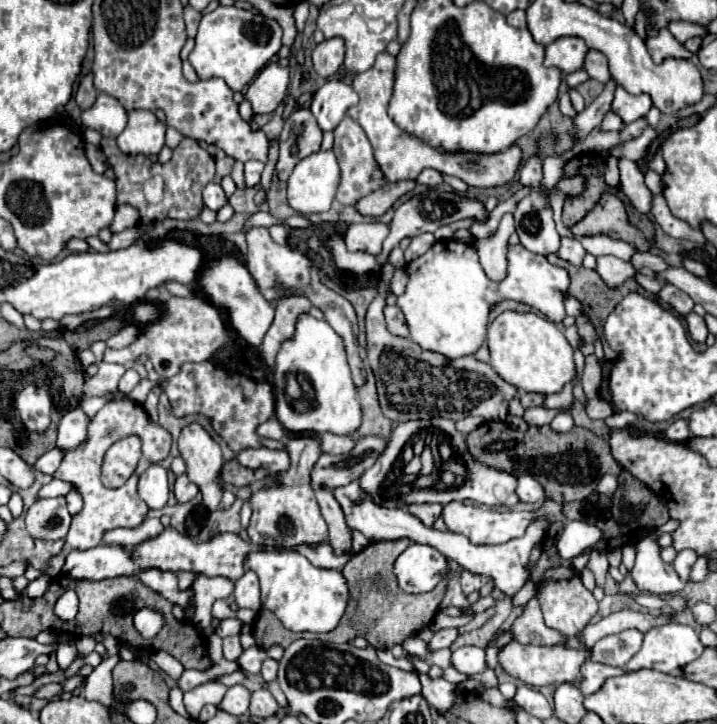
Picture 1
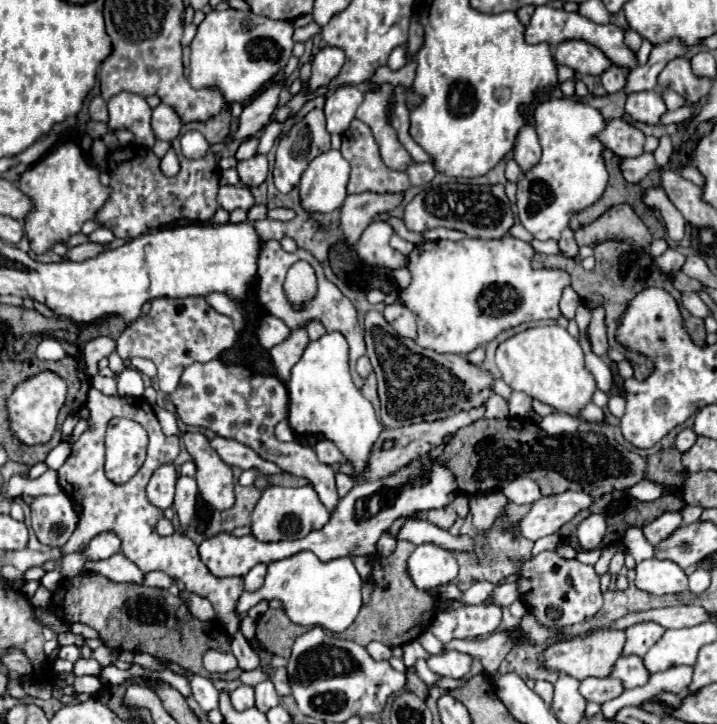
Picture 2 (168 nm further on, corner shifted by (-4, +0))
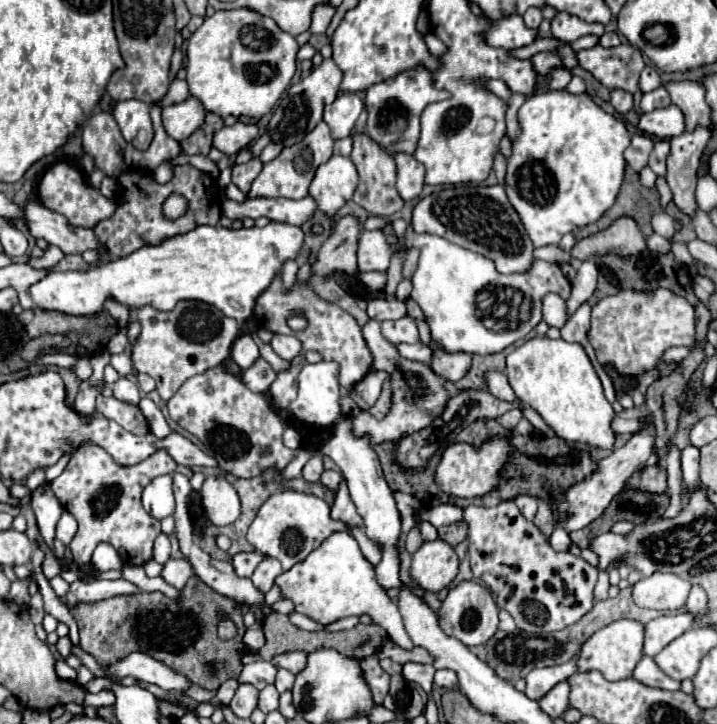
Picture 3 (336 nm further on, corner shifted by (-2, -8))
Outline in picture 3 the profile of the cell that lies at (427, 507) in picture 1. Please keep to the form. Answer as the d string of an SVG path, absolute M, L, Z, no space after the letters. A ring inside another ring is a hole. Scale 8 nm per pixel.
M458 521L458 523L452 523L452 525L446 525L446 527L438 527L438 537L442 541L446 541L448 545L456 547L460 541L464 541L466 537L466 521Z

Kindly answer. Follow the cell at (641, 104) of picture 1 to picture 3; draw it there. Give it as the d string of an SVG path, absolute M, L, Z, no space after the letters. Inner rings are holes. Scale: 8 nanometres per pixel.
M674 105L666 109L654 109L650 113L640 115L638 129L656 139L672 139L684 133L684 115Z

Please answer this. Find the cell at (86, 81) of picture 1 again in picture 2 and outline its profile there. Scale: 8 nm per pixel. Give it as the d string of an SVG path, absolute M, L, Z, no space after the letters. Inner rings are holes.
M98 95L90 101L90 107L88 107L88 113L90 113L90 119L94 121L102 121L102 123L108 123L108 107L106 107L106 101Z

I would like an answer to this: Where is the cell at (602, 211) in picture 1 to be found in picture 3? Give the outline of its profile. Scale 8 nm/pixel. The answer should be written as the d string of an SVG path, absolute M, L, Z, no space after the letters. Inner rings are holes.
M620 217L606 231L600 231L598 235L590 235L578 241L572 249L572 255L574 259L584 261L594 255L606 255L606 253L628 257L644 249L646 249L646 239L638 229L636 221L630 217Z

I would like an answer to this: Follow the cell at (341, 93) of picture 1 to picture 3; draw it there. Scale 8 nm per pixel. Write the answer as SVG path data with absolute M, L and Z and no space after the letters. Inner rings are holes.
M340 93L334 103L324 107L324 121L330 127L332 139L344 139L352 133L364 103L356 93Z

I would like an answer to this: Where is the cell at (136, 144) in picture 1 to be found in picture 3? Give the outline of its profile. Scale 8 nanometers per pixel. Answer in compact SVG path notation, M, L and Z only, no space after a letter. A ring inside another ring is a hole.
M188 97L182 103L174 103L162 109L162 125L172 139L182 141L202 125L204 115L206 111L202 103L198 103L194 97Z

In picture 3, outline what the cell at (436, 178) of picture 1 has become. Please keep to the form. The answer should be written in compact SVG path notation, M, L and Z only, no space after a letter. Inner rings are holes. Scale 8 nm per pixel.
M394 153L392 155L398 167L398 191L402 195L404 201L410 201L414 197L418 197L422 193L424 187L424 177L426 177L426 169L422 167L422 163L418 163L412 155L408 153Z

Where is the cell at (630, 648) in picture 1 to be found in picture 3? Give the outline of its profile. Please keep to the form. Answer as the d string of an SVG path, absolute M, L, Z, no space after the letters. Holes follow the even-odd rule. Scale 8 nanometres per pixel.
M680 613L648 621L644 625L644 655L654 657L656 653L660 653L670 641L692 627L692 619L692 613Z

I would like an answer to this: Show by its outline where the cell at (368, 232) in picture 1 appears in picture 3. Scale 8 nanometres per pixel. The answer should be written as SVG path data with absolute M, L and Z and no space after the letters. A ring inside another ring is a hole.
M362 231L358 243L360 271L386 271L390 263L390 245L382 231Z

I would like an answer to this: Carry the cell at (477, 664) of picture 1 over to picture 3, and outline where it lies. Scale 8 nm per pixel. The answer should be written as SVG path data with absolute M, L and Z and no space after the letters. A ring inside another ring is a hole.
M438 669L434 675L434 685L444 687L444 689L454 689L454 687L458 687L458 677L450 669Z

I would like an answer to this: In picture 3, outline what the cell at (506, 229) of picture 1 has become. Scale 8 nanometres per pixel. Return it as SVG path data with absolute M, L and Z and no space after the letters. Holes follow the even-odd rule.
M498 151L498 155L496 155L496 159L494 159L494 173L496 173L496 177L498 177L498 185L502 185L504 187L504 179L506 179L506 159L502 157L502 153Z

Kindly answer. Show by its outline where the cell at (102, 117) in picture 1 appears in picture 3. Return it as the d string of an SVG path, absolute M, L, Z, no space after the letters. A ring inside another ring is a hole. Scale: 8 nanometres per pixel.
M136 99L118 101L112 111L126 143L132 143L140 151L148 149L154 137L148 111L150 111L150 105L146 105L144 101L136 101Z

